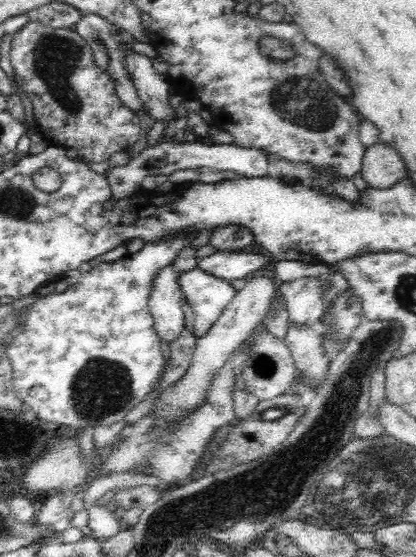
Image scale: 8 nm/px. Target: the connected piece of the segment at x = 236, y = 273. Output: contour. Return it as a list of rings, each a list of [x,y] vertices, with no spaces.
[[[242,250],[235,252],[216,252],[203,258],[198,267],[223,279],[224,281],[245,279],[251,273],[263,272],[270,258],[263,254],[247,254]]]

